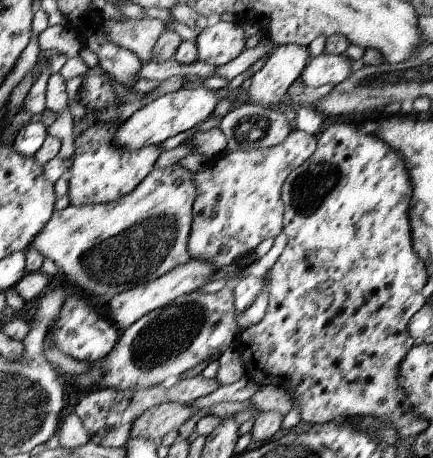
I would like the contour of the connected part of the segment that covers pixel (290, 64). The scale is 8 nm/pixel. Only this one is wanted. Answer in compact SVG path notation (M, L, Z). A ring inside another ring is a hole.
M280 45L261 70L251 77L249 104L270 109L305 70L310 56L307 46Z

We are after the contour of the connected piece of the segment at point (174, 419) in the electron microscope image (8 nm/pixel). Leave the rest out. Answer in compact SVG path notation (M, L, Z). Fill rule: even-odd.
M174 402L152 406L135 419L130 439L145 437L158 442L165 434L178 431L198 409L200 408L194 408L190 404L182 405Z

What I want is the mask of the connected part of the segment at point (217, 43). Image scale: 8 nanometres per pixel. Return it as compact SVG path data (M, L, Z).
M218 22L197 36L197 59L212 66L226 65L245 49L247 38L238 22Z

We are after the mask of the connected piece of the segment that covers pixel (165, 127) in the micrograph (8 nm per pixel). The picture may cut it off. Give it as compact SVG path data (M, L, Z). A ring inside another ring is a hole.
M203 85L200 88L192 88L192 90L182 88L177 92L158 97L120 124L118 132L114 134L112 144L124 150L140 150L145 146L162 144L166 138L190 130L207 120L213 114L219 101L217 90L210 90Z

